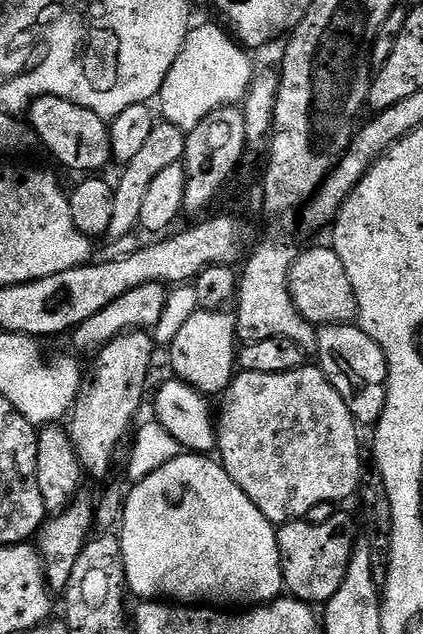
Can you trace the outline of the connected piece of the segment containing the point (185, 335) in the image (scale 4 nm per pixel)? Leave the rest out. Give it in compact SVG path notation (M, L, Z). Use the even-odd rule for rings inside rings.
M197 310L168 345L170 368L175 377L207 398L225 393L236 375L236 320L229 311Z

